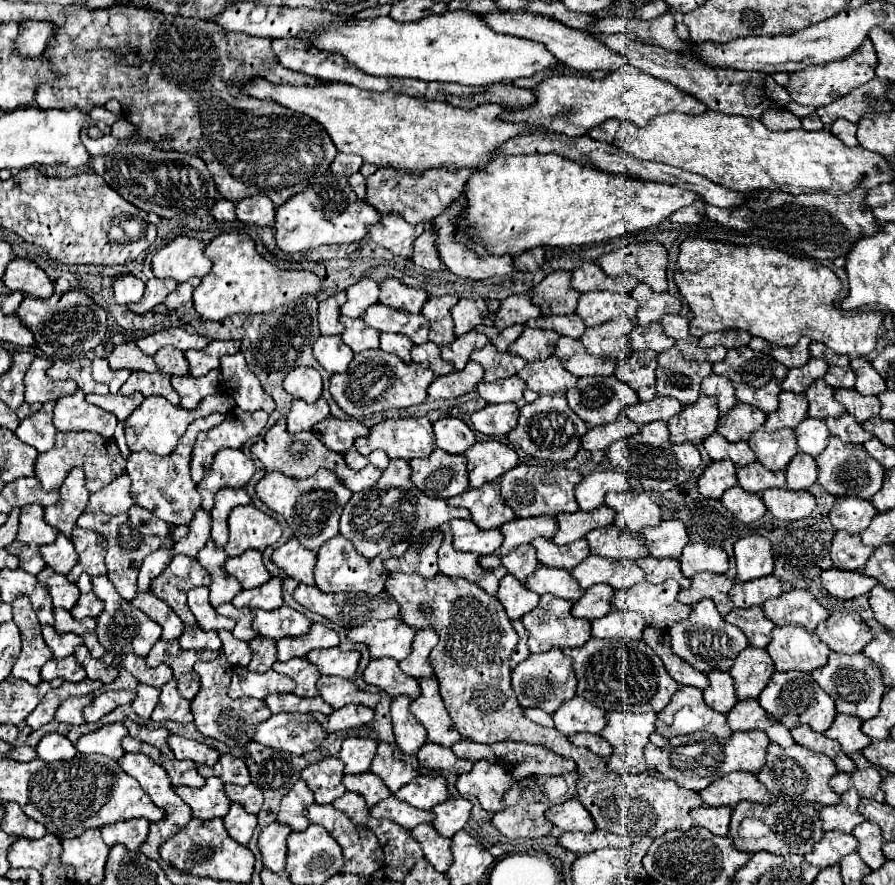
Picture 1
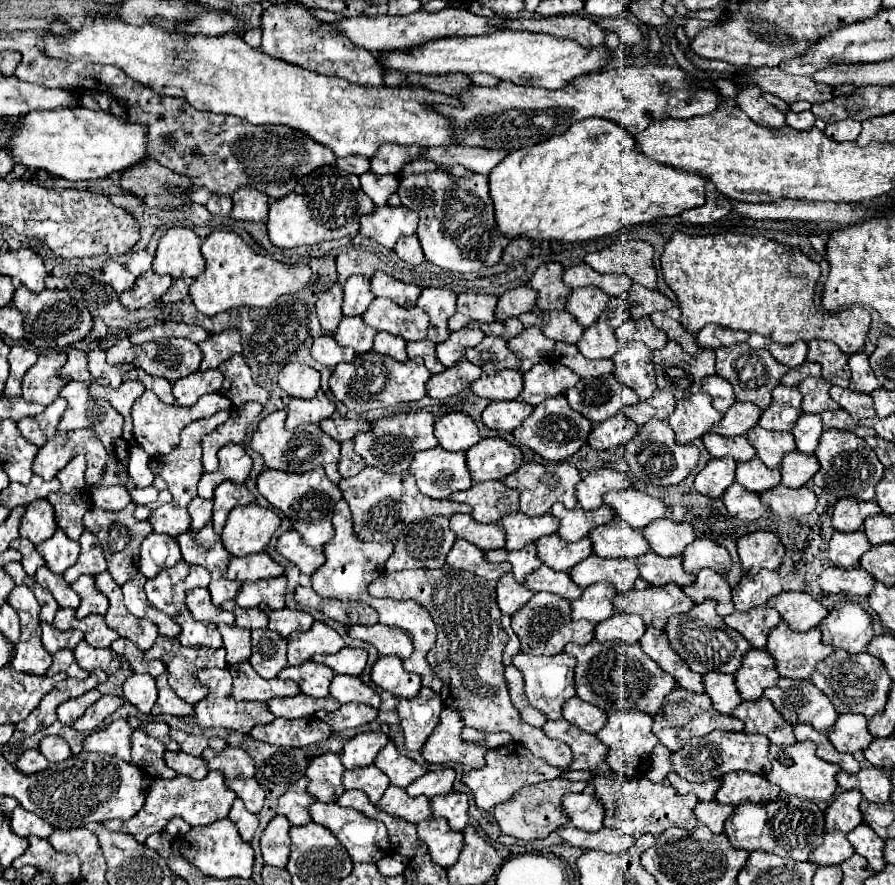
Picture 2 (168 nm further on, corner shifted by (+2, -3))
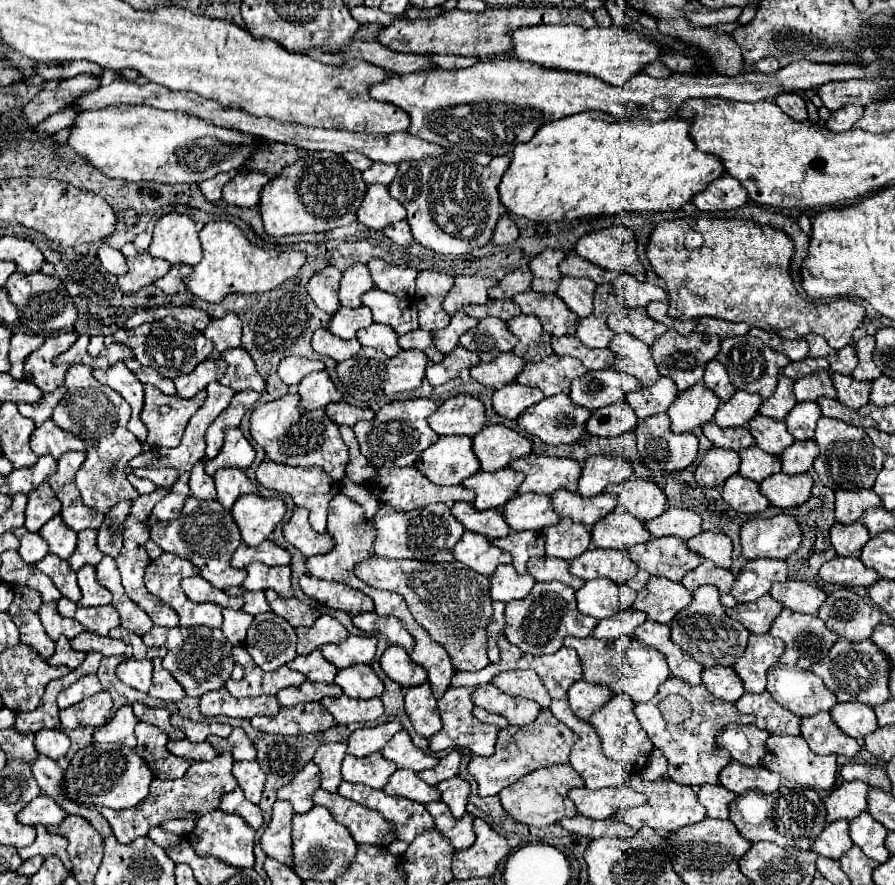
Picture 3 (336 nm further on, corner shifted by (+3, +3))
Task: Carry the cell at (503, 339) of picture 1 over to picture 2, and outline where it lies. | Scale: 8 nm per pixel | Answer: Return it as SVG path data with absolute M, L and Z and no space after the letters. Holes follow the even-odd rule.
M509 318L505 322L491 322L491 324L483 324L483 322L477 322L475 324L477 328L481 328L485 334L495 334L495 336L503 336L505 340L517 336L521 330L523 330L523 324L517 320L517 318Z

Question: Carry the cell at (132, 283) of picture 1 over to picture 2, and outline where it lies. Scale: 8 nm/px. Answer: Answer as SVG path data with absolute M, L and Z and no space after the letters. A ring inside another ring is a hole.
M107 260L105 268L103 268L103 280L107 284L111 284L117 290L117 294L121 294L133 286L135 276L123 264L119 264L115 260Z

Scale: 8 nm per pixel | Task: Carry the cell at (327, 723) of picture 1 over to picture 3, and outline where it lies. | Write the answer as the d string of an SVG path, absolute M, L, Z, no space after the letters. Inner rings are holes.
M342 694L340 698L324 698L326 710L334 716L338 724L352 724L352 722L372 722L378 716L382 716L384 706L380 698L370 700L354 700Z

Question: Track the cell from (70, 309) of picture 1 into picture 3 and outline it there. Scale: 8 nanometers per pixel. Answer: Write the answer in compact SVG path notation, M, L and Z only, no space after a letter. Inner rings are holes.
M16 270L8 282L6 282L6 292L10 300L18 308L20 322L32 332L32 334L44 334L44 332L60 332L72 328L72 324L78 320L78 310L64 290L64 284L58 280L58 276L46 276L42 272L34 274L24 274L22 270Z

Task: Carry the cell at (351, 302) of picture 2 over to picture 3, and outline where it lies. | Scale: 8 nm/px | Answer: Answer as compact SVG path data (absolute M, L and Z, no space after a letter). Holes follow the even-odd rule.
M356 264L350 266L344 272L344 278L340 282L340 292L338 292L338 300L342 306L348 308L358 308L362 306L362 296L374 286L372 276L368 272L368 268L364 264Z

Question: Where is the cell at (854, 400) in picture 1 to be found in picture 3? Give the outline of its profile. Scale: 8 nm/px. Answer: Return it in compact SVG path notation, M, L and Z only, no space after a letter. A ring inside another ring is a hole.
M832 374L832 382L838 392L838 400L844 406L858 410L860 406L866 406L870 402L870 382L858 382L844 374Z

